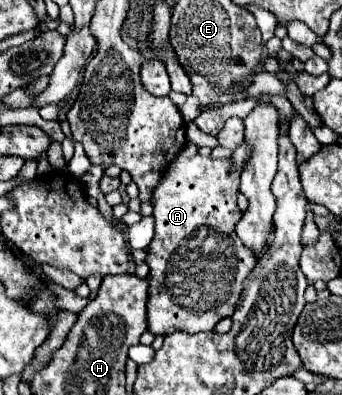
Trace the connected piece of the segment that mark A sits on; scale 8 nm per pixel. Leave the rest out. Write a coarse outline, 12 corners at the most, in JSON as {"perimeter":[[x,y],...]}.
{"perimeter":[[230,160],[152,194],[148,330],[210,332],[256,266]]}

